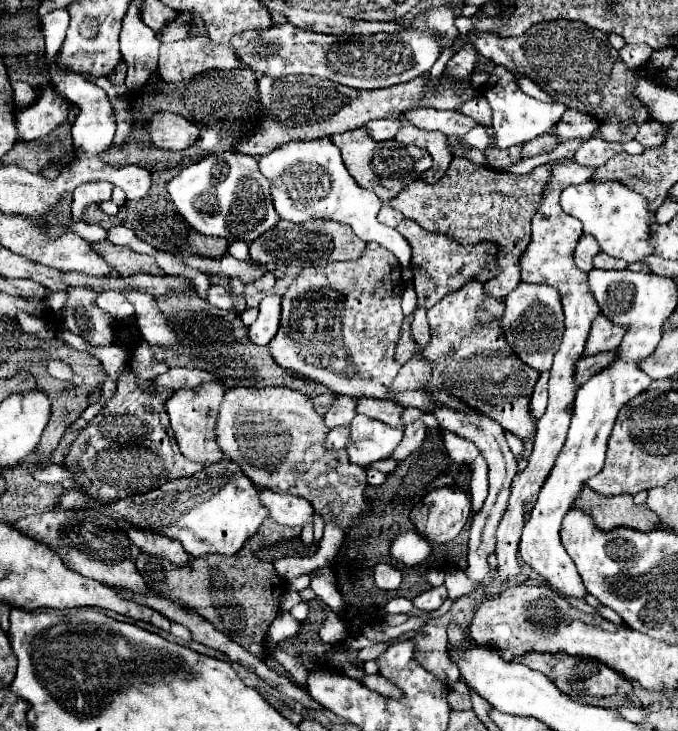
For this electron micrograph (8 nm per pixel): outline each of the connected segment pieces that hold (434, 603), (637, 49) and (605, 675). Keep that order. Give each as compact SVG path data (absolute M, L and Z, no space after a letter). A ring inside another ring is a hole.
M442 585L442 587L432 587L424 593L420 593L412 603L420 611L436 611L436 609L440 609L440 605L446 599L448 599L448 593L446 593L446 587Z
M624 45L618 53L620 53L620 59L626 63L628 69L638 69L650 59L652 51L654 49L648 45Z
M528 653L524 657L516 657L516 663L522 663L534 671L540 671L548 679L554 681L554 685L566 693L572 699L580 697L610 697L616 693L630 695L632 693L632 683L622 677L620 673L612 671L598 659L588 659L588 657L568 657L568 655L540 655L540 653Z

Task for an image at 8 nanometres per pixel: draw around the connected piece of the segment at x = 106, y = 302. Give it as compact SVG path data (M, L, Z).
M102 291L98 295L98 303L106 309L114 319L128 319L134 315L134 307L126 301L120 291Z

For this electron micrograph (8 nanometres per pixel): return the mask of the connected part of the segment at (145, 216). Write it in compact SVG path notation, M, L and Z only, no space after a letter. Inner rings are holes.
M168 169L168 171L158 171L152 173L152 187L150 193L144 199L138 201L126 201L120 207L120 213L116 217L112 217L112 225L124 225L128 229L132 229L142 241L150 243L152 247L160 249L160 251L170 251L170 253L188 253L188 255L200 255L200 257L222 257L228 251L228 239L220 239L220 237L208 237L202 235L198 231L194 231L184 219L182 215L176 213L176 209L172 207L172 199L166 191L166 183L174 177L176 169Z

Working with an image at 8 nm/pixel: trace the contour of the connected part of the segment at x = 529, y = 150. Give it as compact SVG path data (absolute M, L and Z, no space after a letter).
M540 135L536 139L532 139L530 143L524 143L522 149L520 149L520 159L528 159L528 157L536 157L536 155L542 155L542 153L548 153L552 151L552 147L556 147L558 139L554 135Z

